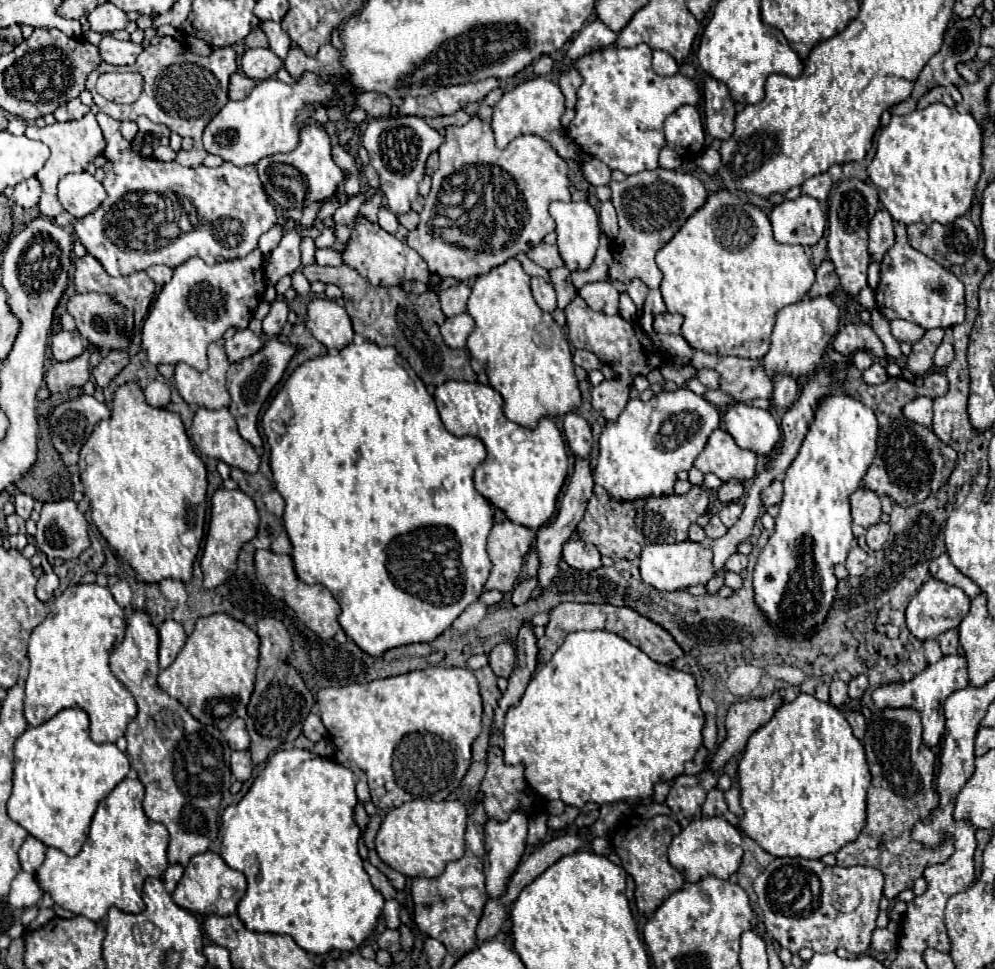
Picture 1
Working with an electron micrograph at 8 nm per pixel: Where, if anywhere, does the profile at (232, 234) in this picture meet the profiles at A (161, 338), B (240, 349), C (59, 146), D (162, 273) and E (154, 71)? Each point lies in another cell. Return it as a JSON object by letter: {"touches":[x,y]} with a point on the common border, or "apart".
{"A":{"touches":[217,261]},"B":"apart","C":{"touches":[102,137]},"D":{"touches":[160,264]},"E":{"touches":[109,115]}}

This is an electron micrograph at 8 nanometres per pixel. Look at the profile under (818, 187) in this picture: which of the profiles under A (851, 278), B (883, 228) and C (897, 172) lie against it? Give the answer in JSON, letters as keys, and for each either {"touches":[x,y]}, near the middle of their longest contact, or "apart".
{"A":{"touches":[830,193]},"B":"apart","C":"apart"}

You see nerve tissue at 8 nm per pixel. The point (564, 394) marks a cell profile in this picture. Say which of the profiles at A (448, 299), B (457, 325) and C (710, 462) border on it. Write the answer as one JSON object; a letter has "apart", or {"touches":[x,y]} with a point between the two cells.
{"A":{"touches":[467,300]},"B":{"touches":[472,328]},"C":"apart"}

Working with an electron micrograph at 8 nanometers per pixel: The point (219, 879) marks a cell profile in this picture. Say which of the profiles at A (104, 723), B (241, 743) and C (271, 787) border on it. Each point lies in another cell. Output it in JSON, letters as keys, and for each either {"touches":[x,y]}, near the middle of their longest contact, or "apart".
{"A":"apart","B":"apart","C":{"touches":[241,872]}}

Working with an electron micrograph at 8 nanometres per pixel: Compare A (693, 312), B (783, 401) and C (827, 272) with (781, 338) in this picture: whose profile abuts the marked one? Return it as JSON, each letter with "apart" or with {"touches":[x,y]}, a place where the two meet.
{"A":{"touches":[775,323]},"B":{"touches":[786,374]},"C":{"touches":[818,296]}}

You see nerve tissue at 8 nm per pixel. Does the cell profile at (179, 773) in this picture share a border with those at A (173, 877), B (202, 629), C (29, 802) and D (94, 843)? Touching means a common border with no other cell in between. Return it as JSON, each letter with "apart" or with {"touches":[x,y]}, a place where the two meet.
{"A":{"touches":[178,863]},"B":{"touches":[184,706]},"C":{"touches":[128,759]},"D":{"touches":[154,820]}}

